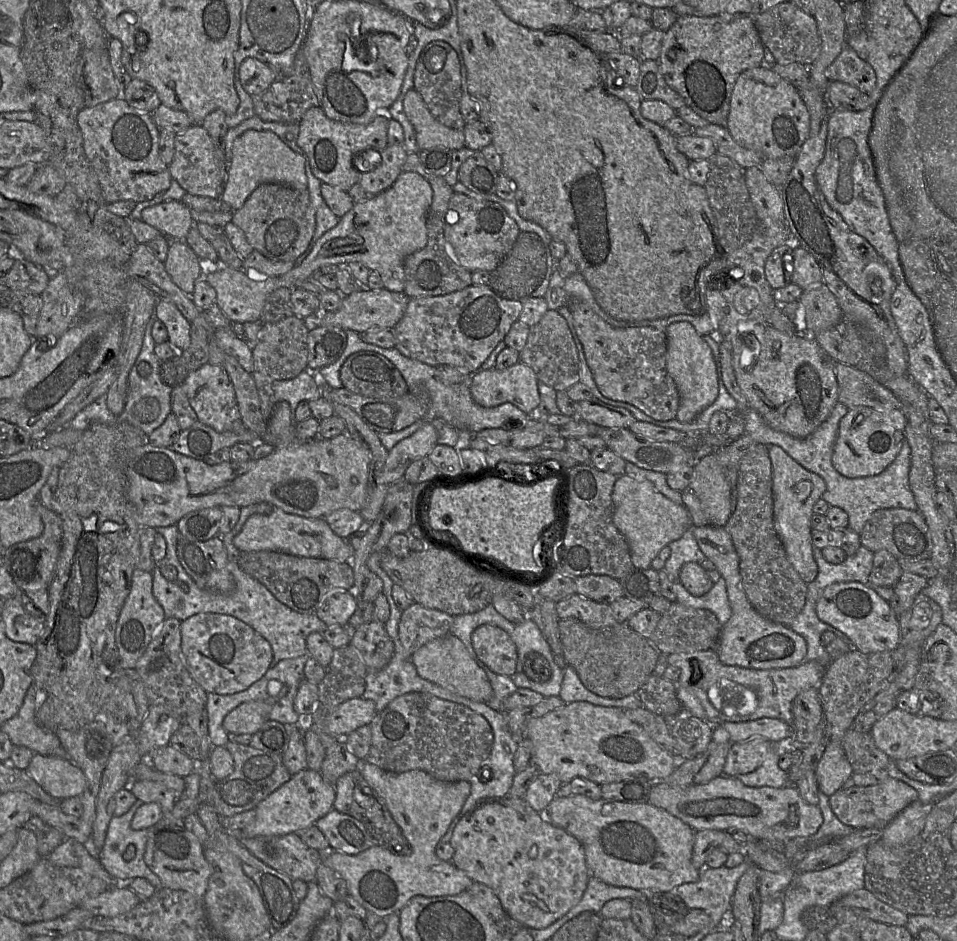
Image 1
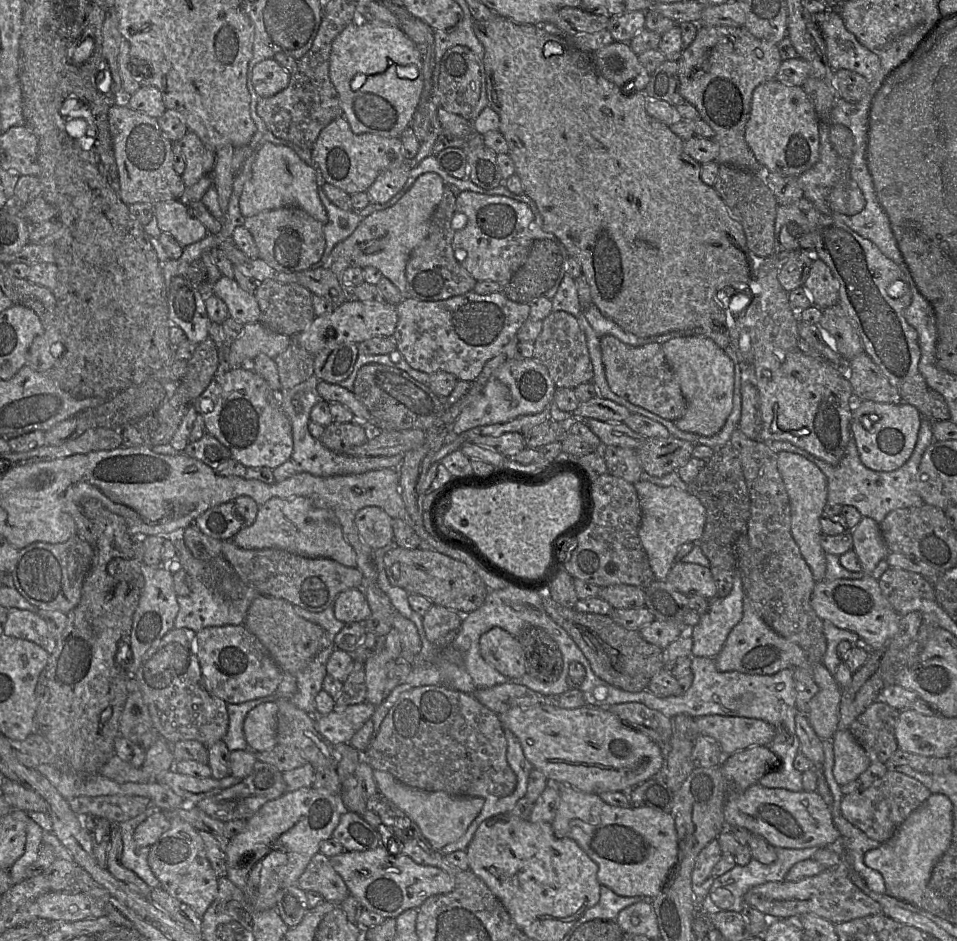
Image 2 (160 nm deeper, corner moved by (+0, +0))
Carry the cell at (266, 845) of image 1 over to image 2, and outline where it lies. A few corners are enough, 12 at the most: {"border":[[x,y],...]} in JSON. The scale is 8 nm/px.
{"border":[[320,851],[310,860],[298,887],[340,905],[350,891]]}

